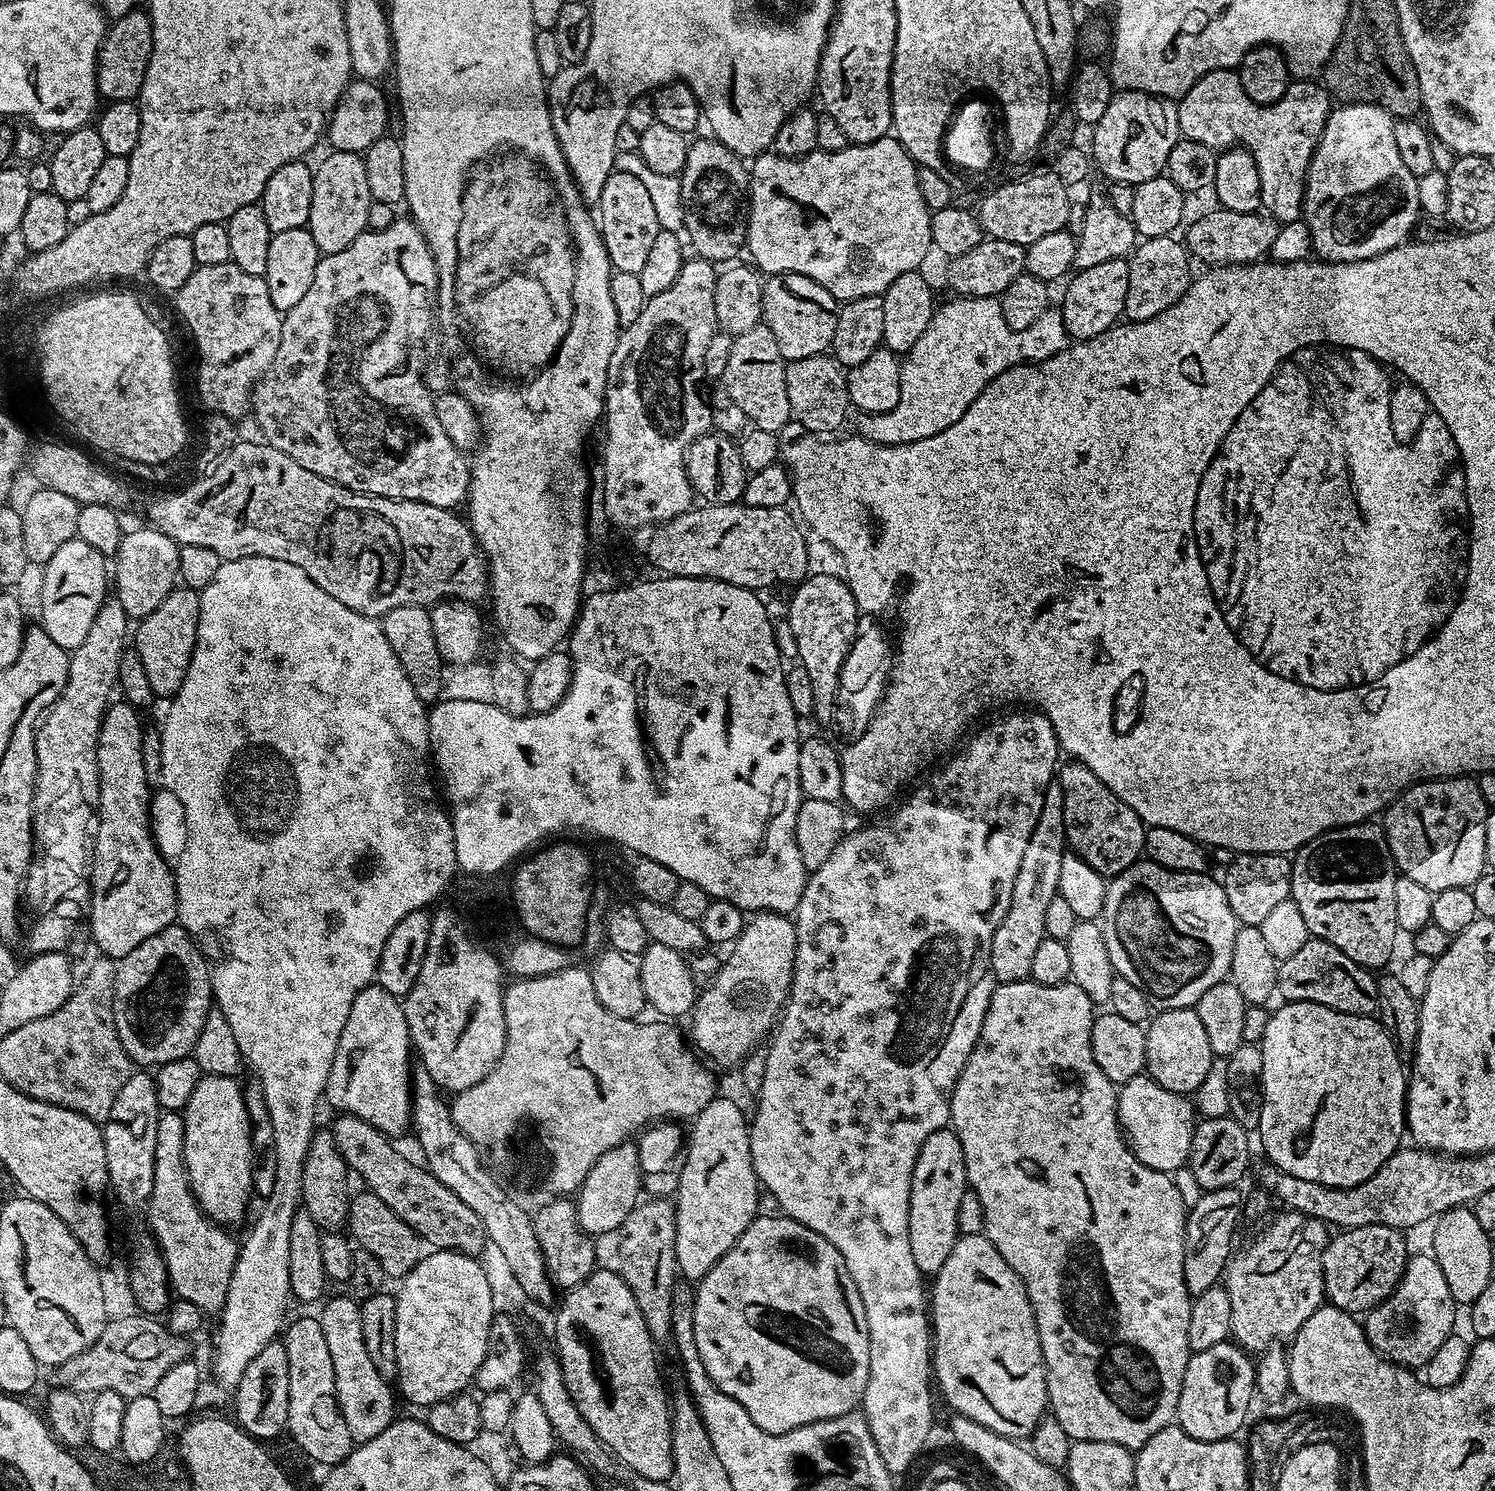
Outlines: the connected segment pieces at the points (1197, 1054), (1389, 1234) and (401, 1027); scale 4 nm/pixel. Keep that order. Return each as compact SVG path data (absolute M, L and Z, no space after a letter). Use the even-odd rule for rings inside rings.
M1195 1007L1166 1008L1157 1011L1147 1021L1144 1037L1144 1067L1147 1075L1151 1076L1154 1082L1158 1082L1158 1086L1181 1094L1195 1093L1196 1088L1202 1086L1202 1078L1206 1078L1214 1057L1210 1050L1210 1042L1206 1038L1206 1029L1198 1019Z
M1375 1224L1337 1231L1329 1239L1322 1262L1327 1303L1343 1312L1367 1313L1369 1308L1378 1306L1396 1289L1408 1265L1408 1257L1404 1232L1399 1228Z
M369 984L354 998L350 1018L346 1018L346 1026L342 1026L330 1078L324 1087L326 1100L337 1108L337 1113L354 1114L389 1138L408 1132L412 1122L412 1073L408 1052L410 1056L403 1003L379 984Z

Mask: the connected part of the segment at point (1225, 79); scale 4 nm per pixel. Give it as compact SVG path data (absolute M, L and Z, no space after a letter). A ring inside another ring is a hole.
M1215 68L1202 74L1202 78L1198 78L1198 82L1194 82L1194 86L1190 86L1190 90L1186 90L1186 94L1179 97L1176 113L1183 139L1202 142L1202 146L1210 146L1213 150L1239 146L1253 155L1261 182L1260 207L1273 220L1283 225L1301 219L1304 207L1304 178L1308 174L1308 162L1312 158L1312 151L1316 149L1316 143L1320 141L1320 135L1328 121L1328 113L1333 107L1328 89L1323 83L1312 78L1293 79L1288 85L1286 94L1282 94L1278 102L1259 104L1246 98L1246 90L1242 90L1239 71Z

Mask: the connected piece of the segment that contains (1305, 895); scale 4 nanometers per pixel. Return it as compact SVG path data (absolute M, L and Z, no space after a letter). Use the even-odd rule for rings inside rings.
M1365 822L1332 828L1297 848L1291 861L1290 898L1302 912L1309 933L1315 939L1338 946L1338 950L1342 950L1346 958L1354 958L1354 962L1366 969L1377 970L1376 968L1382 967L1391 958L1392 951L1396 948L1396 936L1398 937L1394 918L1394 882L1398 869L1388 849L1388 839L1384 837L1383 827L1376 822Z

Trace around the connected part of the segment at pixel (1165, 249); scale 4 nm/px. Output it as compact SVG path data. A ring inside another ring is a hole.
M1175 235L1141 239L1132 249L1128 260L1130 286L1126 288L1124 316L1129 321L1149 320L1162 314L1162 310L1170 310L1170 306L1174 306L1174 302L1186 294L1188 285L1194 279L1194 271L1188 265L1188 260L1190 253L1187 247Z

